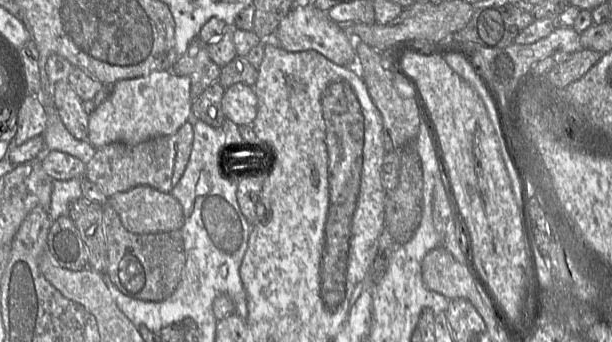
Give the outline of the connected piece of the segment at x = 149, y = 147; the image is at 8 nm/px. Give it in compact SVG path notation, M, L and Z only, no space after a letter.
M187 121L172 135L157 136L135 145L128 145L122 142L107 144L96 149L93 158L86 164L84 177L98 185L108 198L115 193L124 192L136 186L150 186L160 192L171 193L182 177L189 161L193 138L194 128Z

